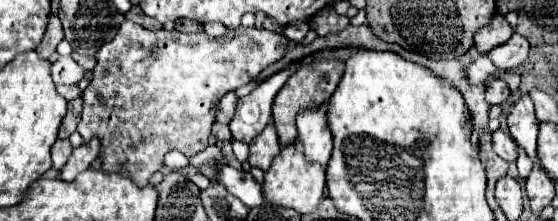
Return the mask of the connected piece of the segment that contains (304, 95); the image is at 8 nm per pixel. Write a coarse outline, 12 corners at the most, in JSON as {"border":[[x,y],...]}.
{"border":[[338,57],[306,59],[274,99],[280,145],[296,139],[296,113],[324,103],[344,75]]}

